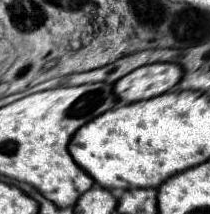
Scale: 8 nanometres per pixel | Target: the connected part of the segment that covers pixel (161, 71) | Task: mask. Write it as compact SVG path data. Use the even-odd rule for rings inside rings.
M151 63L143 65L123 79L119 79L113 89L119 103L135 103L141 99L151 99L171 91L183 77L183 69L177 63Z

